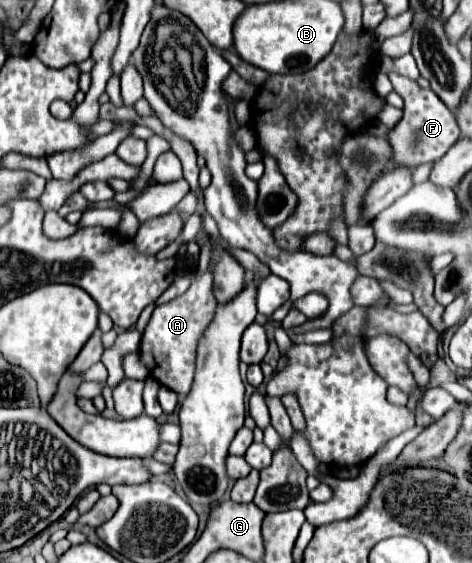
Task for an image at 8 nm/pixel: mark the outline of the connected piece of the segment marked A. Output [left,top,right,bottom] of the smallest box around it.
[140,267,216,395]

